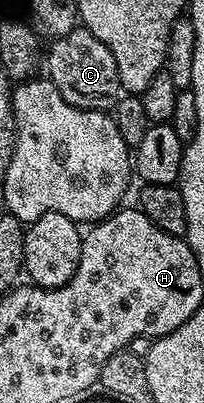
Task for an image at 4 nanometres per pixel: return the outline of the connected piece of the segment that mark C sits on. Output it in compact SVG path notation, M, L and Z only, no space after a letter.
M76 26L69 34L54 37L50 41L51 49L45 52L46 79L57 86L61 98L78 108L88 108L94 112L114 109L121 95L117 62L105 42L93 38L88 28Z

